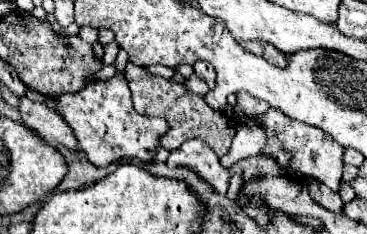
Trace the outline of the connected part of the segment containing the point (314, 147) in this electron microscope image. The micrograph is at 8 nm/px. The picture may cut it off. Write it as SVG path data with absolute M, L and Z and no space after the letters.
M268 109L262 115L254 117L256 123L266 131L266 145L262 149L262 155L272 157L274 161L278 161L278 165L284 169L284 173L288 175L288 165L292 169L294 175L288 175L292 179L316 179L320 183L324 183L326 187L330 187L332 191L340 191L340 183L342 183L342 155L344 155L344 147L340 147L338 143L332 143L332 137L326 135L324 131L320 131L318 127L294 121L290 117L286 117L280 109Z

